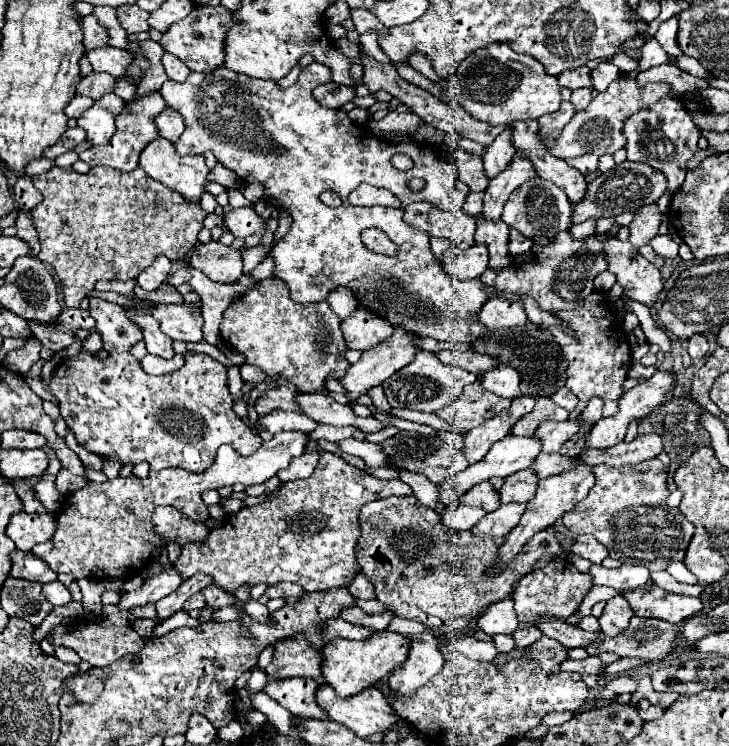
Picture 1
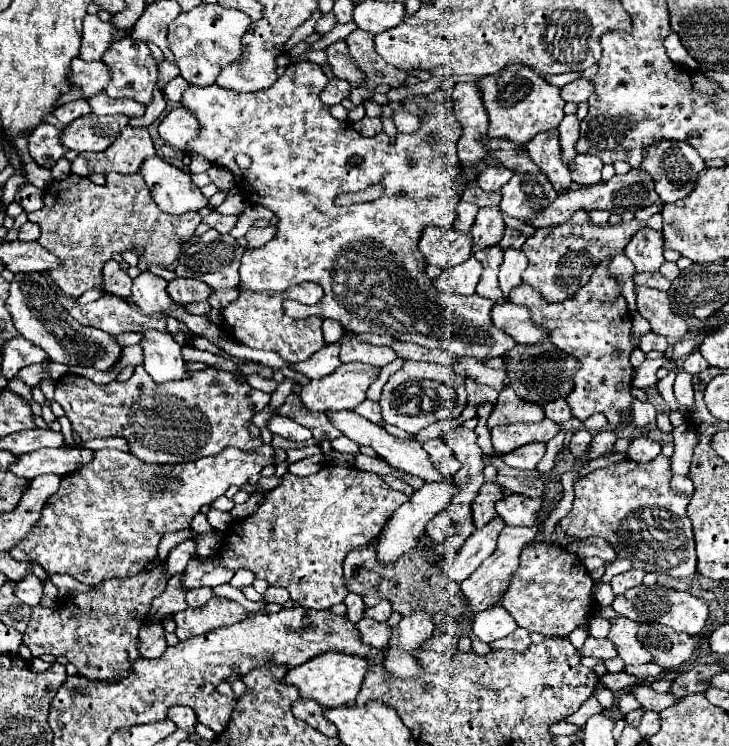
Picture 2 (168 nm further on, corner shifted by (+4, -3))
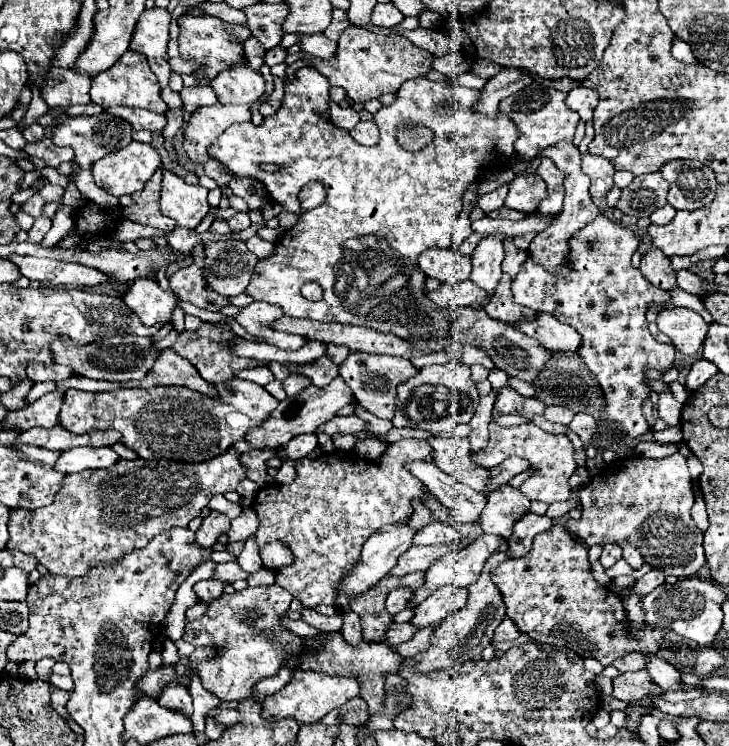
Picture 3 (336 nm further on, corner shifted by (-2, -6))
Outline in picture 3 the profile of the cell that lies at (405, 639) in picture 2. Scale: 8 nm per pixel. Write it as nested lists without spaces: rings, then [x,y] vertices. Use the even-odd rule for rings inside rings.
[[[444,585],[416,607],[410,623],[418,629],[434,627],[438,621],[442,621],[446,615],[450,615],[450,611],[462,609],[466,605],[466,599],[468,599],[466,589]]]

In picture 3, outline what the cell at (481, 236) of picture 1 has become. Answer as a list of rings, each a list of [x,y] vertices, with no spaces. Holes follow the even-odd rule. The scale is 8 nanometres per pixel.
[[[502,273],[502,279],[498,281],[498,287],[494,289],[494,295],[490,297],[490,303],[486,303],[484,311],[494,317],[500,319],[504,323],[514,323],[520,319],[532,319],[534,311],[528,307],[516,307],[512,301],[512,293],[510,293],[510,275]]]

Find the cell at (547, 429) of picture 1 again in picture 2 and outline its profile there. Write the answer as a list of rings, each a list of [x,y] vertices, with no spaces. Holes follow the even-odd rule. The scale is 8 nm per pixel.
[[[528,444],[524,448],[516,448],[514,452],[508,452],[502,456],[504,464],[512,466],[512,468],[520,468],[520,470],[534,470],[536,464],[542,460],[546,452],[544,444]]]

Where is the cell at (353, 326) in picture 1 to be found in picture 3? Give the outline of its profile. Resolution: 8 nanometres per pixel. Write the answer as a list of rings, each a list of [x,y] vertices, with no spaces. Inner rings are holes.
[[[364,351],[350,353],[348,359],[340,365],[340,377],[346,383],[350,383],[350,389],[358,405],[362,405],[366,411],[374,413],[380,419],[392,419],[394,407],[396,407],[396,385],[414,377],[416,373],[418,369],[408,359],[390,357],[390,355],[374,355],[374,353],[364,353]]]

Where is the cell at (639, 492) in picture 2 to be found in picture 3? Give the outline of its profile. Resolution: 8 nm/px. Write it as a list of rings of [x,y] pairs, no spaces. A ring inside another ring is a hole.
[[[680,453],[664,459],[634,455],[619,461],[610,465],[612,471],[594,475],[592,481],[580,489],[582,517],[568,517],[566,529],[588,547],[628,543],[642,553],[644,563],[664,571],[664,575],[674,575],[678,579],[696,575],[706,559],[702,531],[690,517],[694,495],[686,457]]]

